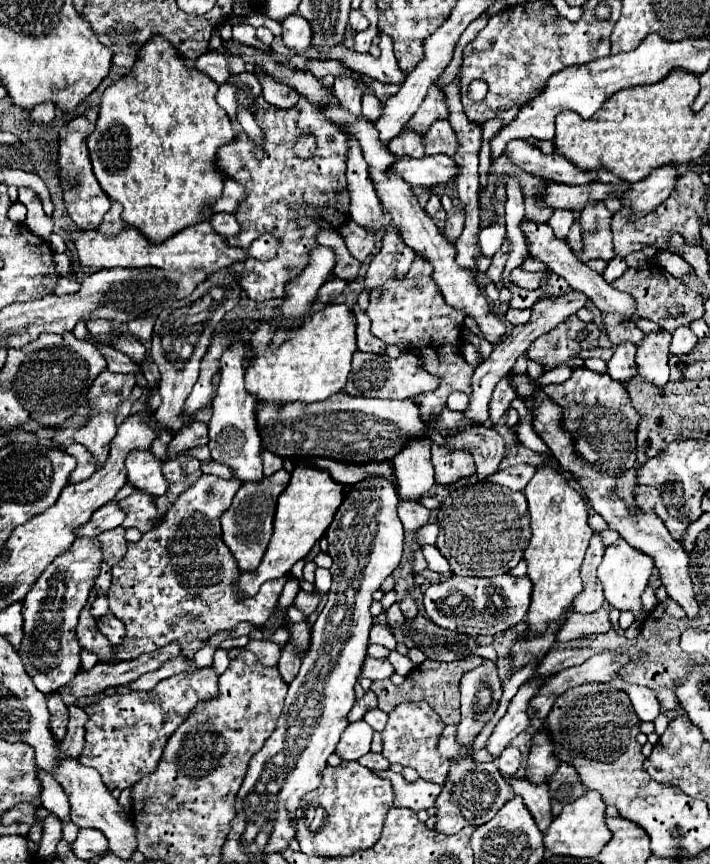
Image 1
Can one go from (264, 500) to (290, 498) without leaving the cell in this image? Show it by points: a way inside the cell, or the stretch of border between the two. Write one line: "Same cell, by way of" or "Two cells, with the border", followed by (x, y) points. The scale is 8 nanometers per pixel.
Two cells, with the border (240, 573), (255, 572), (259, 568), (273, 536), (273, 521), (277, 501), (281, 493), (289, 485), (290, 475)

